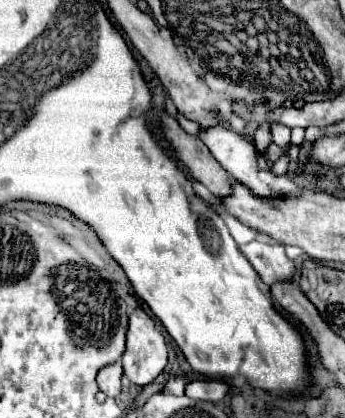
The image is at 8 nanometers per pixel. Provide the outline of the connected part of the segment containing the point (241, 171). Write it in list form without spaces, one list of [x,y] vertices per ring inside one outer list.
[[[178,112],[178,122],[180,122],[180,126],[188,132],[188,134],[192,134],[192,136],[198,136],[206,146],[208,146],[208,150],[212,152],[212,156],[216,158],[216,162],[234,178],[234,180],[238,180],[238,182],[242,182],[244,186],[248,186],[248,188],[252,188],[252,192],[256,192],[256,196],[260,196],[260,198],[268,198],[268,196],[276,196],[276,192],[270,188],[270,186],[266,186],[264,182],[260,182],[258,180],[258,164],[256,164],[256,148],[244,138],[244,136],[240,136],[240,134],[236,134],[236,132],[232,132],[232,130],[226,130],[226,128],[222,128],[222,126],[216,126],[216,128],[200,128],[196,122],[192,122],[192,120],[188,120],[184,114],[180,114]]]

